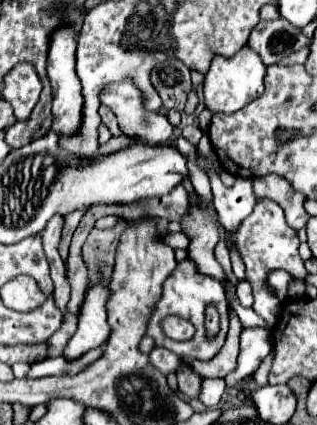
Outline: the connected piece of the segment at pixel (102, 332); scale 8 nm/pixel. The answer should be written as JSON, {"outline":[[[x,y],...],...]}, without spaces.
{"outline":[[[98,282],[86,290],[86,298],[80,306],[78,314],[78,330],[68,340],[62,356],[72,362],[78,360],[92,348],[102,348],[108,342],[110,326],[108,326],[108,300],[110,300],[110,286]]]}

